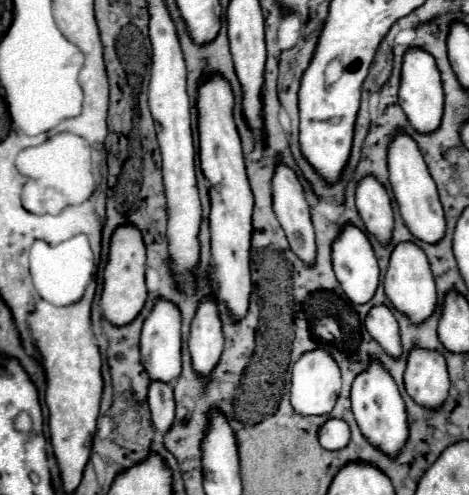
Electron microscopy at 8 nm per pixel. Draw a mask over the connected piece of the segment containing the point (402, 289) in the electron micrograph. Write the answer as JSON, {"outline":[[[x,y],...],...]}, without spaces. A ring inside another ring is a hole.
{"outline":[[[414,242],[396,244],[396,248],[390,254],[390,264],[384,276],[384,290],[390,302],[394,304],[394,308],[404,312],[414,324],[420,324],[434,312],[436,284],[434,284],[434,276],[430,274],[428,258],[420,246],[416,246]]]}

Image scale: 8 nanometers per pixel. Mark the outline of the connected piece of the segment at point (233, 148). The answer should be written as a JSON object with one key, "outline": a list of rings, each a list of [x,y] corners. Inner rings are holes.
{"outline":[[[206,74],[198,86],[198,132],[200,132],[200,162],[206,180],[210,182],[210,232],[212,232],[212,266],[214,284],[220,300],[226,302],[230,314],[238,320],[248,310],[250,282],[250,236],[254,196],[246,176],[242,144],[234,122],[234,94],[226,78]]]}

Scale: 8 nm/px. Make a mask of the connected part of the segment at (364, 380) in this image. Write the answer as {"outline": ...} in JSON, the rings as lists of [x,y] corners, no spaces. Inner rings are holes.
{"outline":[[[374,358],[374,362],[370,362],[370,366],[362,374],[358,374],[358,378],[352,384],[350,398],[352,398],[354,418],[356,418],[362,434],[382,452],[396,456],[396,452],[400,452],[400,448],[404,446],[404,442],[408,438],[406,410],[404,410],[404,400],[398,392],[394,378],[390,378],[390,374],[386,374],[386,370],[382,370],[382,362],[378,362],[378,358]]]}

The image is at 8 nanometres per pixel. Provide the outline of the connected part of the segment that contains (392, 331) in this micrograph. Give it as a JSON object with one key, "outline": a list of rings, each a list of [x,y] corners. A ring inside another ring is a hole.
{"outline":[[[384,304],[372,306],[364,324],[366,324],[366,330],[370,332],[370,336],[390,356],[400,356],[402,346],[400,346],[400,336],[398,336],[398,322],[388,306],[384,306]]]}

